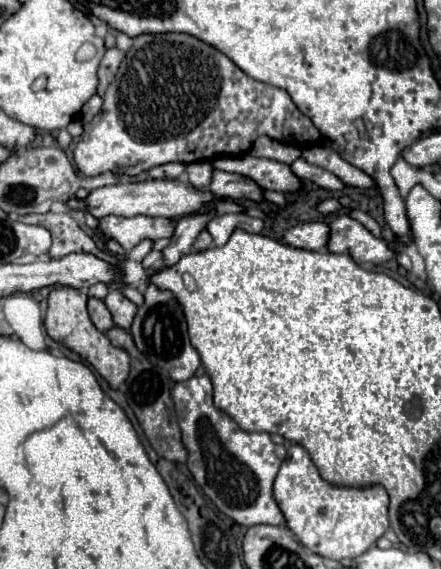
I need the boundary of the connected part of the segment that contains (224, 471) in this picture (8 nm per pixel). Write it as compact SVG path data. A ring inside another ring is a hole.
M193 376L185 382L177 382L173 386L173 402L181 428L181 442L187 448L187 468L191 470L195 482L201 486L205 496L229 518L243 526L253 524L285 524L285 516L281 514L275 498L273 498L273 480L279 472L281 462L287 452L283 444L275 444L267 432L245 432L237 426L233 418L213 406L213 386L209 376Z

